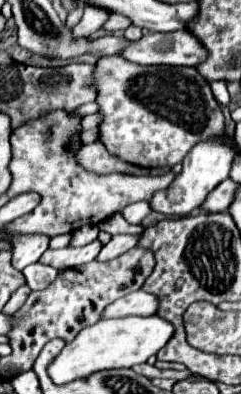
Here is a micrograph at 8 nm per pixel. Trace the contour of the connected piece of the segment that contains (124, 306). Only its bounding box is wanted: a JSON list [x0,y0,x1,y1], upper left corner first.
[101,291,157,319]

